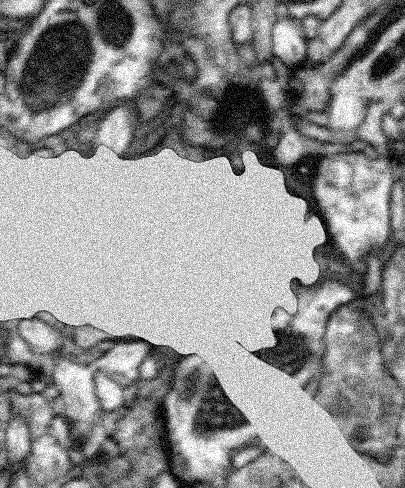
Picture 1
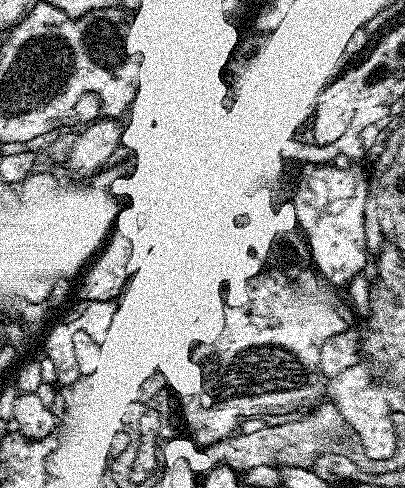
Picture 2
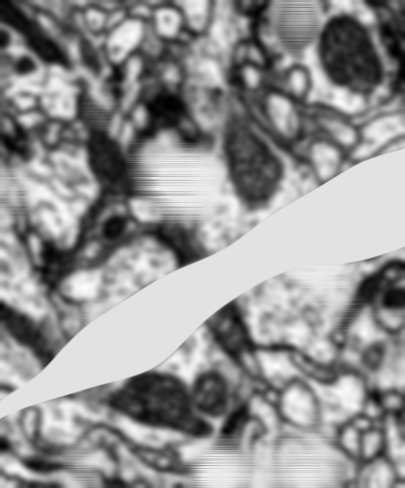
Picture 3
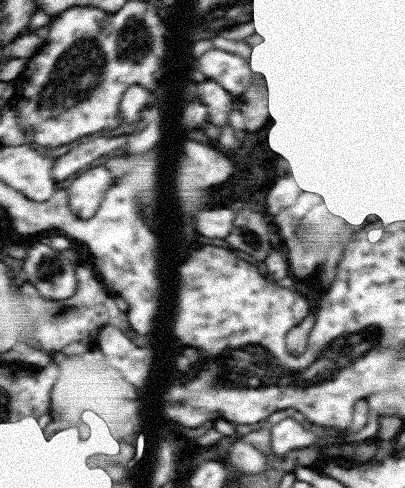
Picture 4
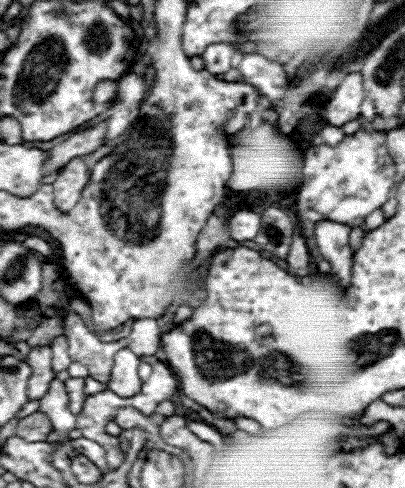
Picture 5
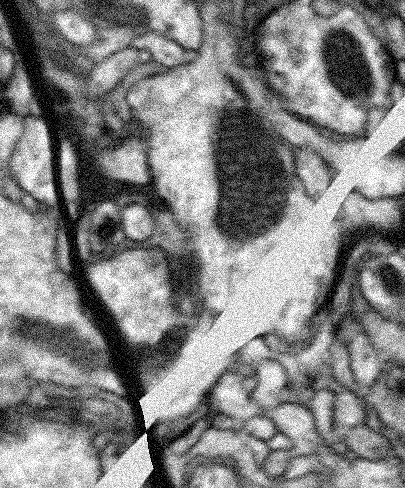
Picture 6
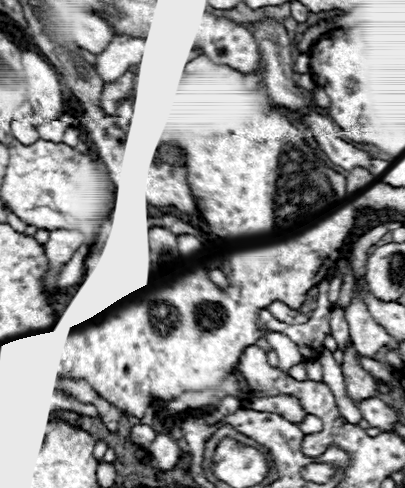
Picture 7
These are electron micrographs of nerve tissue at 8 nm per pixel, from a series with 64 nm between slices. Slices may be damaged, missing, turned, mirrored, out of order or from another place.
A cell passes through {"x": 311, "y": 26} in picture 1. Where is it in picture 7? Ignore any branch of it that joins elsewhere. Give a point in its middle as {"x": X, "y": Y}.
{"x": 92, "y": 32}

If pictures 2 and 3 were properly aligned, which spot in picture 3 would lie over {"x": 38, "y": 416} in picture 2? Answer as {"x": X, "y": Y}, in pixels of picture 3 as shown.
{"x": 369, "y": 487}

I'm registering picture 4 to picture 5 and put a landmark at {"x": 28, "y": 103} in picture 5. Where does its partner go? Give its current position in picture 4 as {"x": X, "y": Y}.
{"x": 55, "y": 105}

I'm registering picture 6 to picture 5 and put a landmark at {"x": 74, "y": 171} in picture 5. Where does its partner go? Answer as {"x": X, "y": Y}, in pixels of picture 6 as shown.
{"x": 312, "y": 166}

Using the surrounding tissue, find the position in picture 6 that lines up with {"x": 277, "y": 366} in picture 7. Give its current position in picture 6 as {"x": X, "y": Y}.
{"x": 257, "y": 387}

